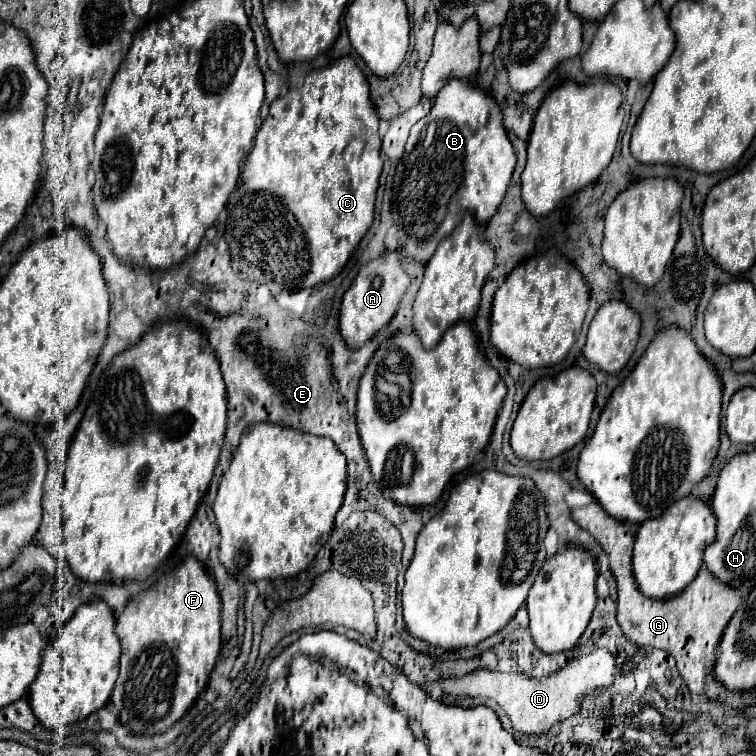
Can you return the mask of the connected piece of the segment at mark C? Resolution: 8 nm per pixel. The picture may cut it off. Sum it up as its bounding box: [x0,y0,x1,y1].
[224,57,380,295]

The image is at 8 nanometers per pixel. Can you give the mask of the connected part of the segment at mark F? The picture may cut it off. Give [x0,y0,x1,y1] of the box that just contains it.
[112,557,222,735]

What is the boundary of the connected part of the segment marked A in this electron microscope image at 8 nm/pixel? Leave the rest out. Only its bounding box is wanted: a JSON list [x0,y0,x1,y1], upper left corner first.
[340,251,410,347]

